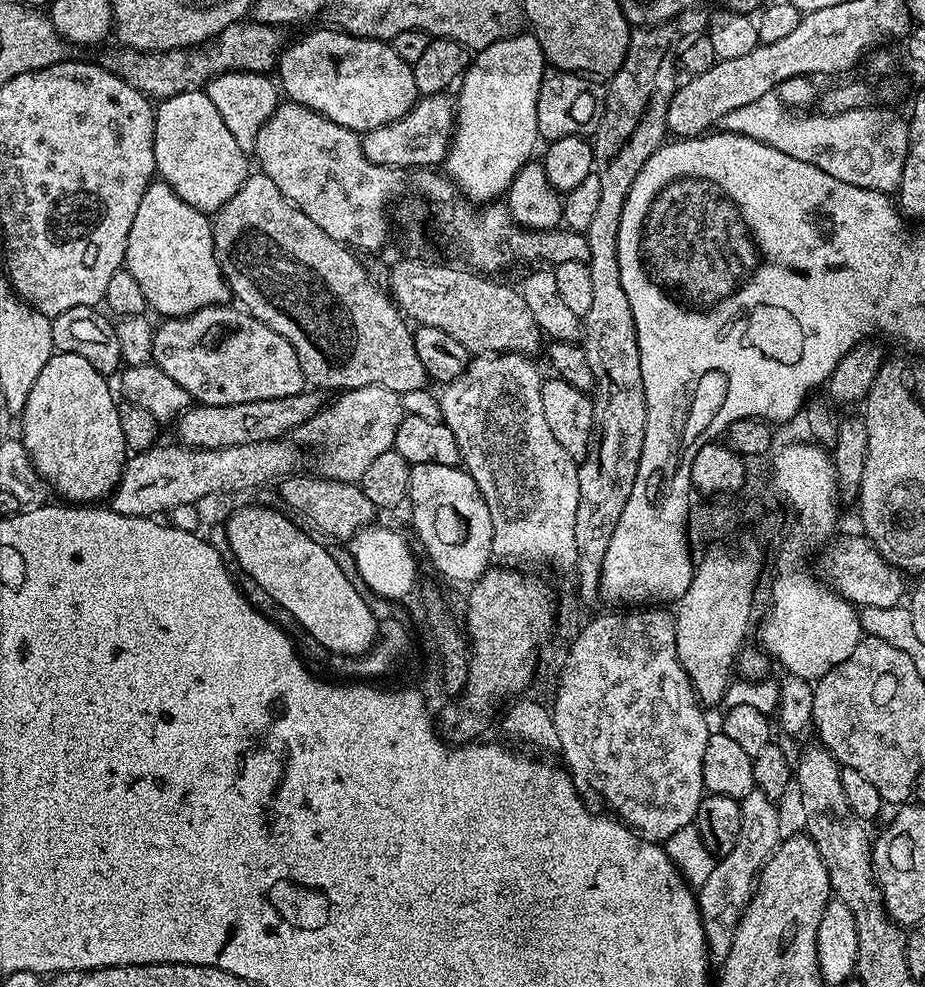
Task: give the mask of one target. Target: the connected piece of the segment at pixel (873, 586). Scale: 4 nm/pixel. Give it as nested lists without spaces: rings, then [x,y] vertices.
[[[863,535],[848,536],[844,540],[844,544],[836,544],[833,548],[828,548],[820,556],[820,561],[817,562],[814,572],[823,583],[827,584],[832,591],[847,600],[853,606],[860,608],[869,608],[870,606],[894,606],[900,604],[905,599],[906,588],[904,592],[905,573],[900,569],[895,568],[890,562],[886,562],[882,558],[882,554],[876,551]]]

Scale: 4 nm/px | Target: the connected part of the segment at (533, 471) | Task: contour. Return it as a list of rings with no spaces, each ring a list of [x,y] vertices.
[[[518,352],[480,354],[469,359],[467,370],[439,393],[442,423],[448,427],[450,434],[454,434],[454,442],[458,442],[462,467],[470,474],[470,478],[474,478],[486,502],[486,510],[490,510],[493,557],[497,561],[511,562],[513,565],[530,564],[540,560],[557,568],[560,572],[571,573],[578,562],[578,545],[574,543],[574,517],[578,515],[578,464],[570,458],[570,454],[566,454],[566,450],[562,450],[562,445],[554,439],[554,433],[550,431],[550,425],[546,422],[546,413],[542,407],[542,375],[540,376],[539,370],[531,364],[532,362],[529,357],[521,356]]]

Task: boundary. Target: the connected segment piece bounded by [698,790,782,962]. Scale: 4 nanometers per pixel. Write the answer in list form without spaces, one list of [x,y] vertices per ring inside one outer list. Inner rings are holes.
[[[754,790],[746,794],[746,798],[740,801],[742,830],[738,834],[738,842],[734,842],[734,850],[730,850],[730,854],[717,859],[710,878],[706,878],[706,882],[702,882],[698,890],[700,917],[708,943],[708,955],[715,959],[717,956],[717,961],[723,962],[730,954],[734,930],[746,906],[751,902],[753,892],[756,891],[760,869],[780,845],[780,812],[776,807],[777,801],[771,800],[764,792]]]

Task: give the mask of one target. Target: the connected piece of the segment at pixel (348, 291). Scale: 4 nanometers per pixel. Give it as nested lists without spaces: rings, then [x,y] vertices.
[[[256,170],[248,175],[238,194],[214,213],[211,222],[218,266],[231,295],[241,300],[243,311],[282,334],[294,346],[298,366],[302,366],[305,381],[313,389],[386,386],[386,390],[403,394],[429,383],[426,366],[418,358],[413,329],[391,295],[368,277],[360,265],[361,257],[353,249],[330,238],[318,222],[310,222],[265,172]]]

